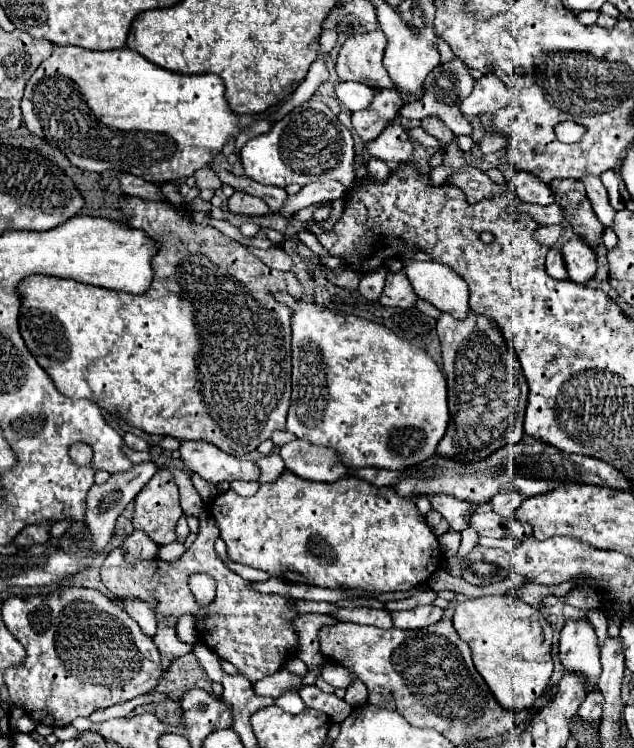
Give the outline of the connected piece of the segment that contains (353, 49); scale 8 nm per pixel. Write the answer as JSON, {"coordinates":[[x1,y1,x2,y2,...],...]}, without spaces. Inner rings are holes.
{"coordinates":[[381,29,367,31,355,39,347,39,337,57,337,75,341,81,357,81,373,89,393,89,383,67,383,51,387,37]]}

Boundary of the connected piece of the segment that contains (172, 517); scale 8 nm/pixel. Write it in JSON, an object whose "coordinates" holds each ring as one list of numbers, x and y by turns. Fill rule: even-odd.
{"coordinates":[[159,469,157,475,135,497,133,527,143,529,155,543,167,545,177,539,175,525,183,515,177,483,167,469]]}

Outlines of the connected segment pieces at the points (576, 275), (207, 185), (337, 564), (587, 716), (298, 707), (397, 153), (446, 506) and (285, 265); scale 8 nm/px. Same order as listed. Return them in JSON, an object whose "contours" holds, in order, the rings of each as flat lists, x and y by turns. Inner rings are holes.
{"contours":[[[569,239,561,247,561,255,565,259,565,267,567,267,567,273,569,273,571,281,583,285,587,279,591,279,595,275,597,255,581,239]],[[205,167,205,169,199,169,195,173,195,179,197,179,197,187,199,189,221,189,221,181,217,177,217,173,211,169,211,167]],[[285,471,277,481,263,483,253,497,241,497,231,489,219,493,209,505,209,513,217,521,231,561,267,571,291,583,371,593,407,591,425,583,445,563,437,535,429,529,425,517,417,513,411,499,399,497,391,487,375,487,357,477,343,477,333,483,309,483]],[[597,689,593,695,587,695,587,699,581,703,581,707,578,709,578,715,581,715,585,721,599,721,601,717,601,691]],[[289,691,289,693,281,695,281,699,277,699,277,707,281,707,281,709,287,711,287,713,293,713,293,715,299,715,299,713,307,711,303,699,301,699,299,693,295,693,295,691]],[[391,121,385,131,369,143,369,153,381,161,407,163,413,153,413,143,409,141,409,135,401,125]],[[435,495,431,499,431,505,433,505,435,511,439,511,449,521,449,525,451,525,453,531,463,531,467,527,467,523,463,521,463,515,467,511,475,509,475,505,459,501,459,499,449,497,449,495]],[[271,247,271,249,251,249,265,265,269,265,271,269,279,269,279,271,291,271,291,267,295,265,291,255,287,255,283,251,283,247]]]}

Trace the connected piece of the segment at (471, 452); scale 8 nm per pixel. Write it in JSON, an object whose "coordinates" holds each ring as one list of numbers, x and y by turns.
{"coordinates":[[469,311,467,319,453,319,449,313,441,313,437,335,443,349,443,373,447,375,451,411,451,421,437,453,471,461,521,441,529,389,519,359,503,339,499,327,475,311]]}

